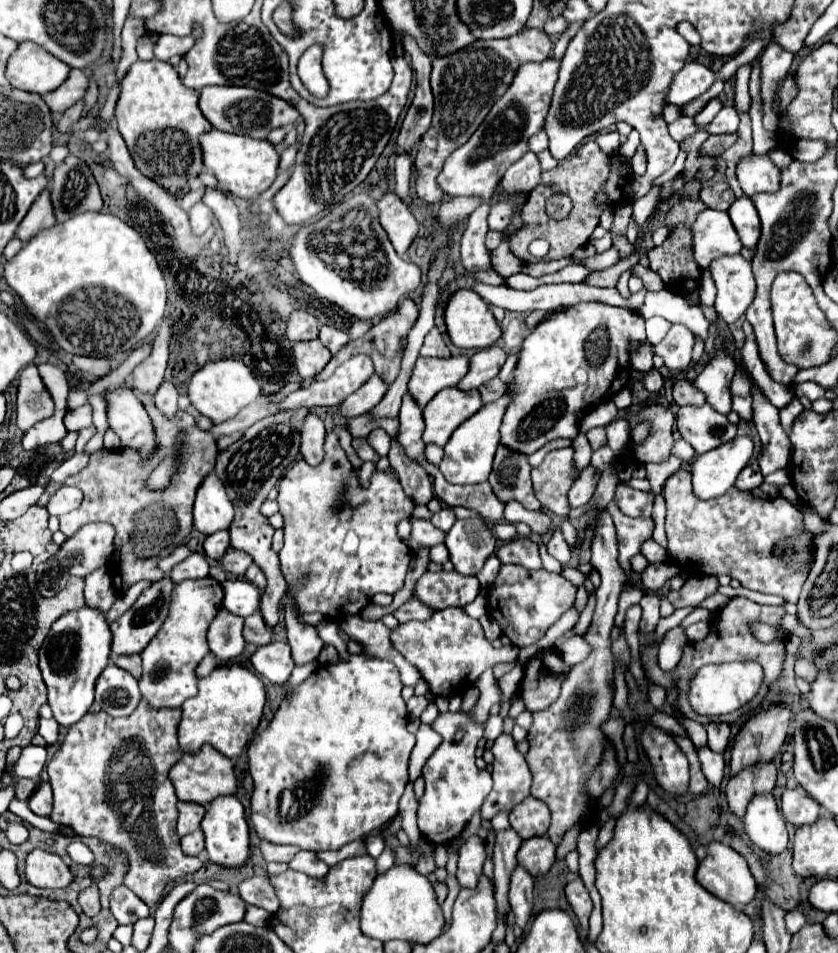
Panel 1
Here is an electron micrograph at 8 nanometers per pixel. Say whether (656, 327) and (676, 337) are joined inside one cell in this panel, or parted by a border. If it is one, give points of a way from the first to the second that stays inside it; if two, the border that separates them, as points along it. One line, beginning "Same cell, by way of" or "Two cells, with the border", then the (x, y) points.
Two cells, with the border (652, 345), (659, 344), (659, 342), (661, 342), (661, 340), (665, 338), (667, 332), (669, 332), (669, 330), (671, 329), (672, 323)

